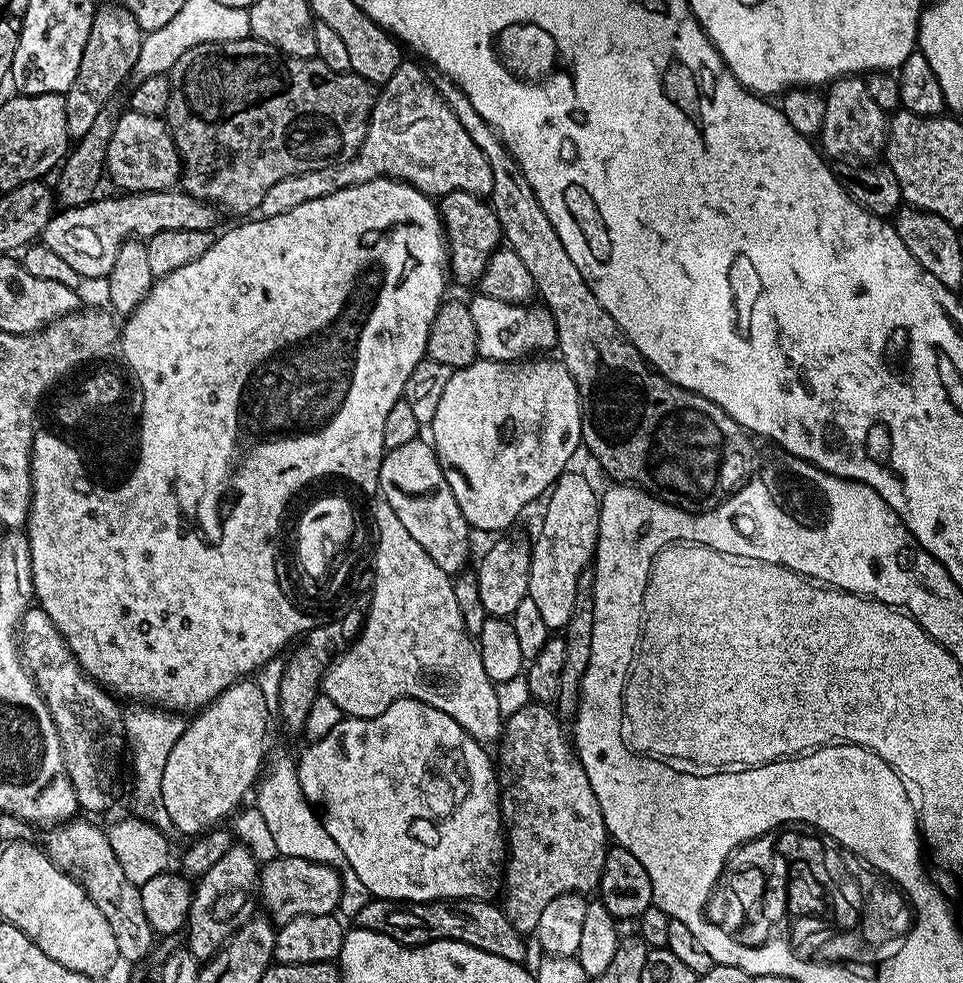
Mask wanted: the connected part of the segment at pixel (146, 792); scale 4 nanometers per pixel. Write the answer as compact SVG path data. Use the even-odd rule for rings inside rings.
M136 706L131 713L125 715L124 727L129 733L136 735L136 745L131 745L130 752L136 757L132 760L132 772L136 775L136 789L132 792L131 810L141 820L161 830L172 828L170 814L166 814L166 806L162 802L162 774L166 770L166 758L170 758L170 750L174 750L174 742L184 732L185 717L175 710L165 710L159 706Z

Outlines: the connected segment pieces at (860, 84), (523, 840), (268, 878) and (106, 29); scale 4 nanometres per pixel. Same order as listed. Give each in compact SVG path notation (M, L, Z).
M859 75L841 76L827 85L818 144L821 144L819 147L825 157L840 156L836 158L872 162L883 153L888 142L889 123L889 117L878 106L878 102L874 102L874 98L866 94L866 86Z
M528 702L525 708L509 715L500 734L498 756L498 787L500 818L506 833L506 875L502 880L504 915L522 934L535 933L538 918L549 902L567 892L595 893L600 887L604 859L610 847L608 827L604 824L598 798L590 786L590 778L580 765L579 755L564 737L561 717L549 705Z
M280 856L261 867L258 893L273 925L290 922L295 916L331 916L341 907L343 882L337 869L306 858Z
M118 2L100 4L92 17L90 38L82 50L82 62L74 82L64 96L66 102L66 130L73 141L79 142L94 123L94 118L110 104L111 96L124 84L124 79L136 71L138 54L142 50L145 33L136 19Z

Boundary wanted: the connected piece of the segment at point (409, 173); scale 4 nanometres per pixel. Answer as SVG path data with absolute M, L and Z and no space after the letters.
M402 62L379 89L366 138L356 156L343 164L329 164L327 168L274 182L274 186L266 190L258 212L261 217L286 214L286 210L294 210L294 206L302 206L302 202L314 202L314 198L384 177L413 184L419 192L433 198L451 192L465 192L481 198L492 194L492 175L486 154L482 154L482 150L474 146L474 138L462 130L462 122L454 118L450 106L446 106L433 86L429 73L408 62Z

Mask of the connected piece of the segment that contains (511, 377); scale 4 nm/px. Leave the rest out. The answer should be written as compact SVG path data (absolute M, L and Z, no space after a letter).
M477 358L470 366L455 369L450 382L446 382L446 391L442 393L442 399L438 402L438 411L434 413L434 418L430 425L430 431L432 431L430 440L435 447L436 457L440 460L446 482L450 486L450 490L454 490L454 498L458 498L458 506L462 510L466 522L473 529L481 528L484 532L496 532L492 534L503 533L500 531L503 528L510 527L519 518L520 511L527 504L534 503L540 495L541 499L549 491L549 488L556 483L556 479L571 465L568 463L571 462L572 455L576 452L576 447L578 449L581 447L580 399L578 398L574 378L559 359L544 359L548 358L525 358L515 362Z

